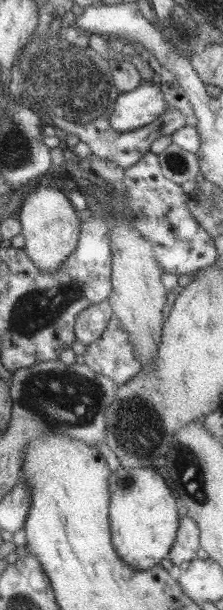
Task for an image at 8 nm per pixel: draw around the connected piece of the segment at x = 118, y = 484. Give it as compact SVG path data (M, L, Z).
M120 468L108 476L108 489L110 503L108 506L108 519L110 524L110 539L116 555L131 568L147 570L153 565L159 565L162 558L168 556L176 537L178 520L175 498L163 478L155 472L155 468Z

